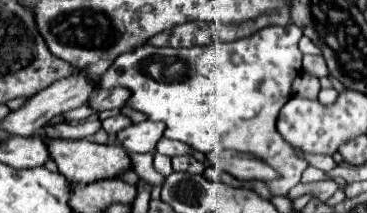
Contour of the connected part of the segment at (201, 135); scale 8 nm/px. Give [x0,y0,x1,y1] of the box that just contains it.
[101,23,309,195]

